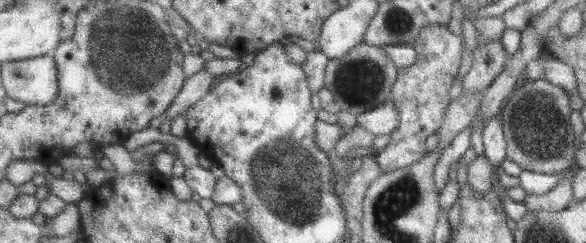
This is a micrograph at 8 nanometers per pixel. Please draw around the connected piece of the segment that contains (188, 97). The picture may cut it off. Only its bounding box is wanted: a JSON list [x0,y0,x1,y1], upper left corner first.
[164,69,219,121]

